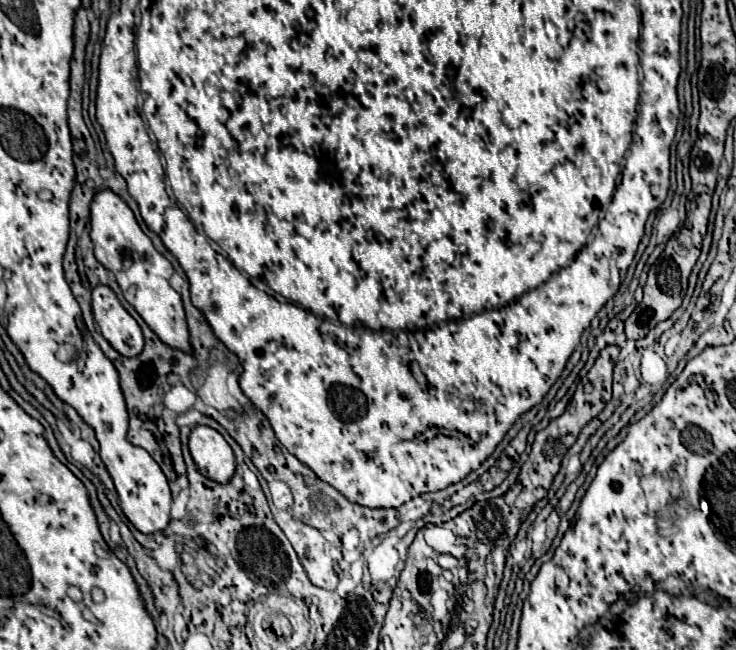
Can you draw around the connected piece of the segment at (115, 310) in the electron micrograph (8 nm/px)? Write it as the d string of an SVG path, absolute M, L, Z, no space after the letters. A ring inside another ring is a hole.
M96 286L92 290L92 310L102 328L102 336L118 354L134 358L144 350L144 334L138 322L124 310L108 286Z

